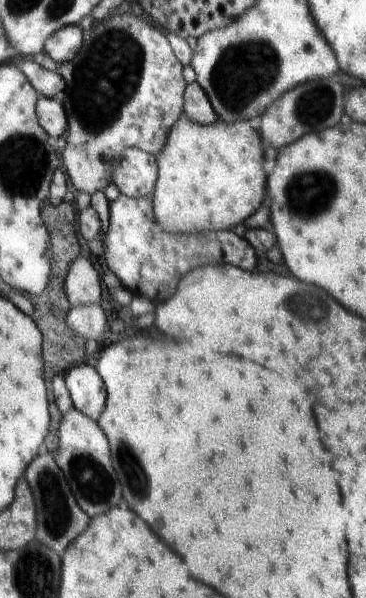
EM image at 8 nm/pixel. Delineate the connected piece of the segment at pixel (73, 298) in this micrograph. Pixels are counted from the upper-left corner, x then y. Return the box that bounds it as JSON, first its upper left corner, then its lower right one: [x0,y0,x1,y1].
[64,256,102,307]

